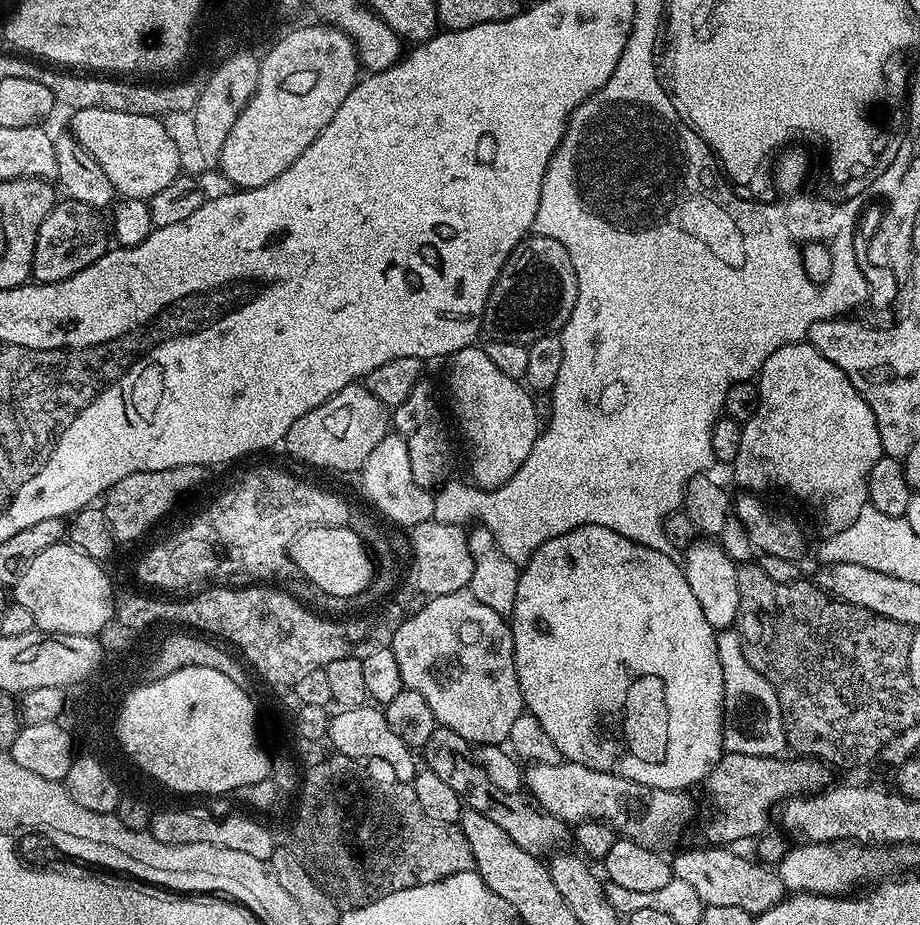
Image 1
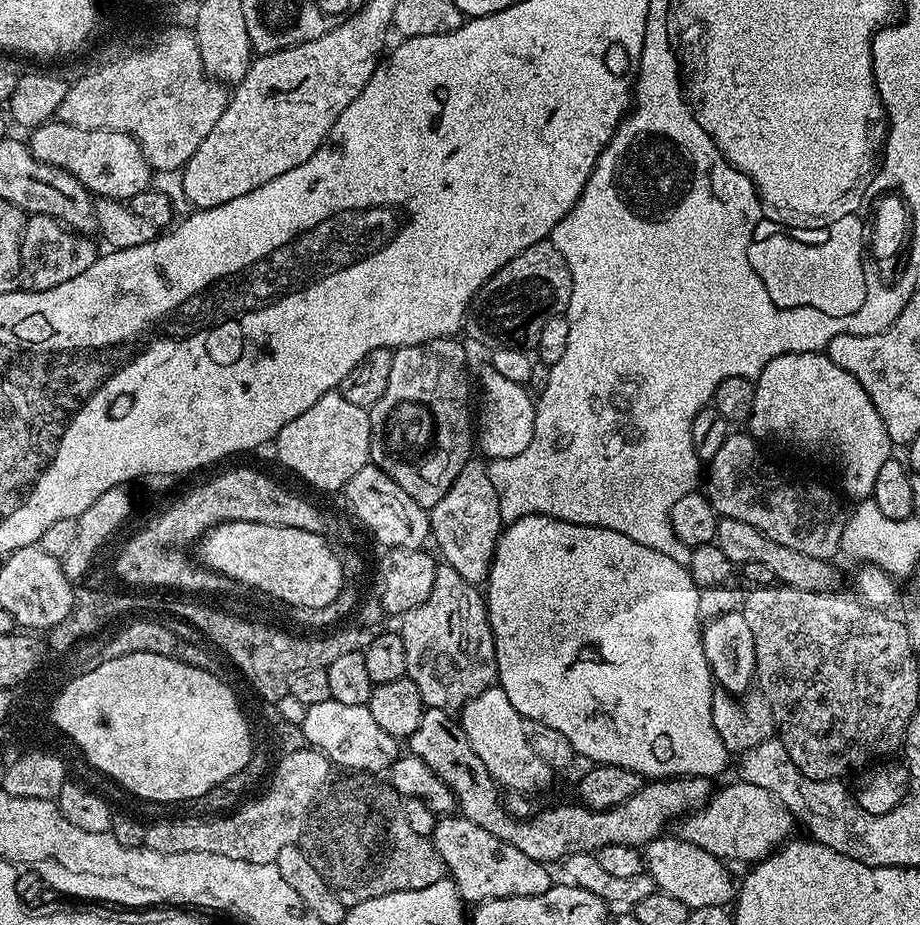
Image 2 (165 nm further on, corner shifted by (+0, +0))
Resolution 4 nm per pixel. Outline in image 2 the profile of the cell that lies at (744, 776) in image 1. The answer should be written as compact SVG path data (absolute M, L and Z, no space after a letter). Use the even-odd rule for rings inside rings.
M425 707L422 722L418 722L418 730L408 736L406 748L411 755L421 759L453 792L459 815L474 822L474 826L482 826L482 830L494 834L494 838L502 838L502 842L518 846L518 850L522 850L526 858L534 858L538 863L546 865L565 860L570 854L600 854L603 848L608 848L611 844L639 849L656 837L665 835L667 828L664 827L671 820L679 821L704 807L714 793L713 781L707 776L648 780L638 791L630 794L630 798L626 798L618 806L607 808L605 812L596 812L593 808L585 808L583 804L573 802L548 808L529 820L515 820L504 809L504 804L500 801L501 789L486 770L482 758L474 754L474 746L470 746L466 734L460 729L451 711Z

